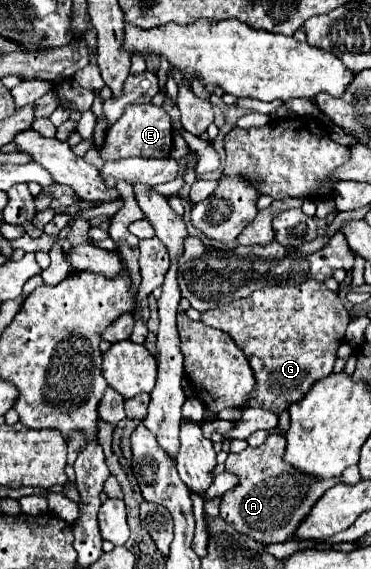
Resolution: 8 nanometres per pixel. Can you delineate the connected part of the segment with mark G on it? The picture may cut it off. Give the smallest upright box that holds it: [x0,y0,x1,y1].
[200,279,350,417]

